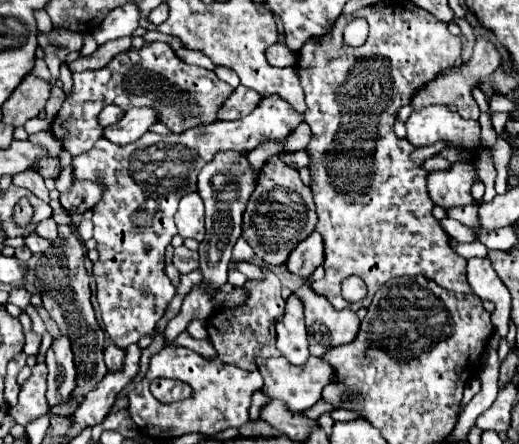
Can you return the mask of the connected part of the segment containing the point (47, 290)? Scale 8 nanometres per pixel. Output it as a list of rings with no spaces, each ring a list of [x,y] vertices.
[[[72,234],[68,238],[56,238],[54,246],[42,254],[34,268],[34,284],[38,292],[42,294],[44,308],[48,310],[50,318],[58,324],[58,328],[70,336],[72,340],[72,352],[74,362],[78,370],[76,378],[76,390],[70,394],[70,402],[64,402],[62,406],[52,406],[50,412],[58,418],[70,420],[74,416],[74,410],[78,410],[82,398],[86,392],[90,392],[98,382],[106,376],[106,364],[104,364],[104,332],[100,324],[96,322],[94,308],[90,304],[90,286],[88,286],[88,274],[84,268],[84,250],[80,240]]]

